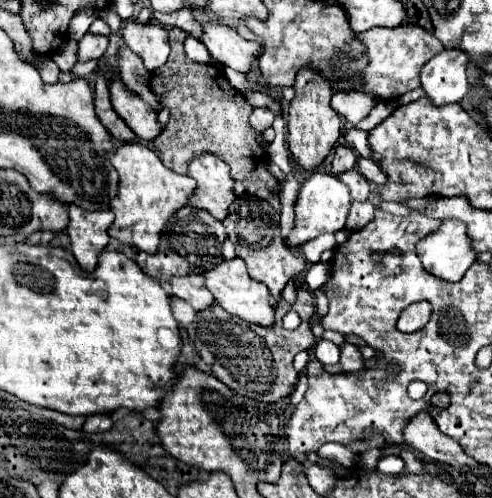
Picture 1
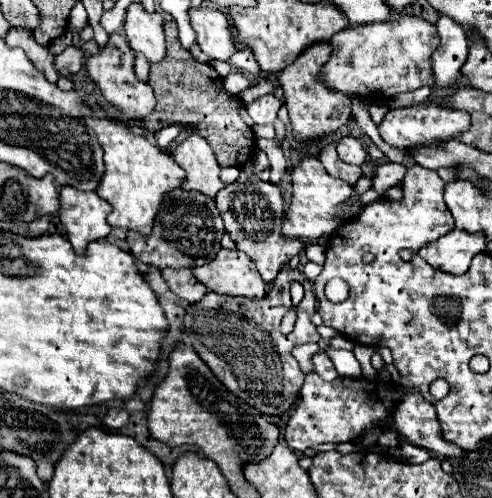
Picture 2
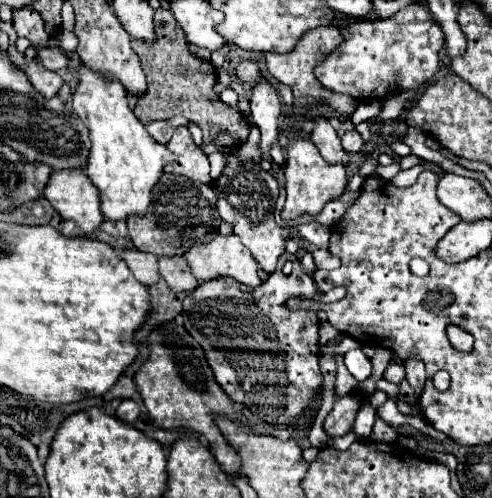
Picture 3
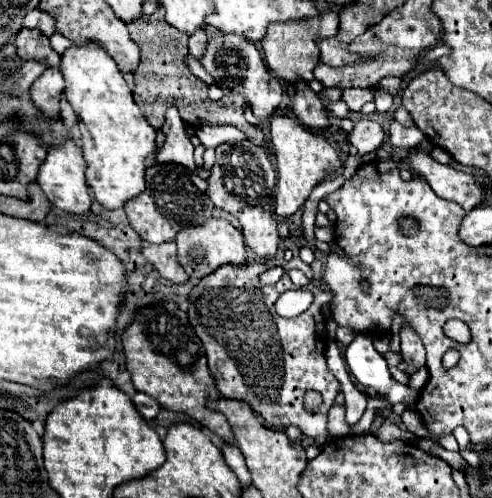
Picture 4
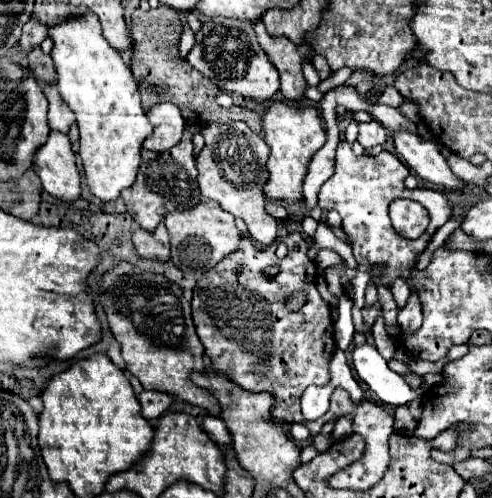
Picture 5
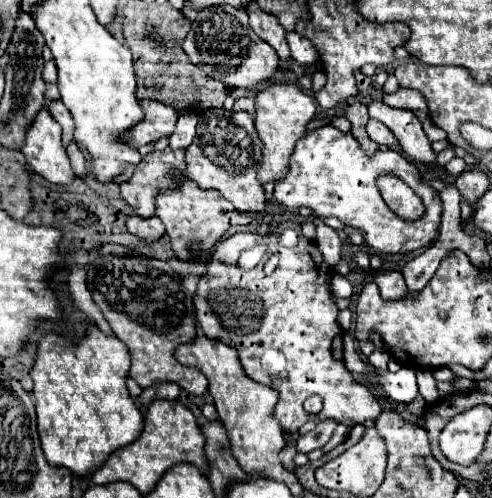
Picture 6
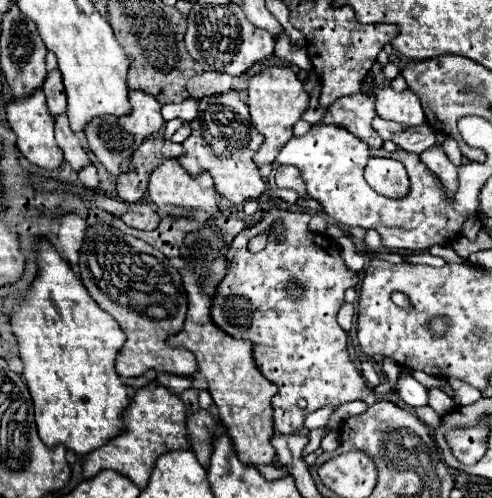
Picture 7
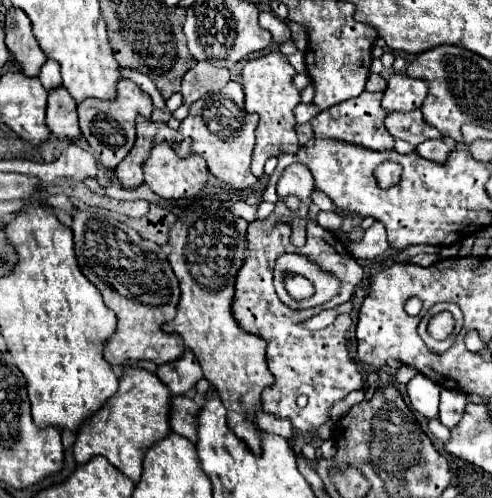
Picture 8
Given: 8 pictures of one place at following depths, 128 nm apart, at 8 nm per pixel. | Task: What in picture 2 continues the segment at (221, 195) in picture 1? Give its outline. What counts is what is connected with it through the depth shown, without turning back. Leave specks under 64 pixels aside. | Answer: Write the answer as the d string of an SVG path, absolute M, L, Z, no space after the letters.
M192 134L174 152L174 160L186 172L184 190L196 190L216 198L226 184L220 180L220 164L204 138Z

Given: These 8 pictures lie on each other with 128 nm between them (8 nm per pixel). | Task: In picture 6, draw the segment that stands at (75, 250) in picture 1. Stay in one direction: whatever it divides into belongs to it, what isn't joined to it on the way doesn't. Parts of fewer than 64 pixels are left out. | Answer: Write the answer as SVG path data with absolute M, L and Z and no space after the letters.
M46 108L38 112L34 124L28 128L22 154L26 156L26 162L32 166L32 170L50 184L68 186L76 178L62 146L62 128L56 124L56 120L52 120Z

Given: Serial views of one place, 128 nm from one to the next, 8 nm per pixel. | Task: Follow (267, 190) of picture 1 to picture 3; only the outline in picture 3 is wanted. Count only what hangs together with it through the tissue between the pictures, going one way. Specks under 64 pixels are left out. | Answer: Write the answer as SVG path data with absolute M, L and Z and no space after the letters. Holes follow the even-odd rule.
M158 8L154 14L154 22L156 22L158 42L152 44L152 48L148 48L148 44L140 44L138 40L132 40L132 48L138 52L138 58L142 62L142 68L146 72L146 80L148 80L148 92L138 98L138 104L134 108L136 118L142 124L150 124L154 120L168 120L176 114L184 116L186 120L190 120L202 128L206 154L210 154L214 150L236 148L242 142L246 142L248 132L250 132L246 118L232 107L226 106L220 100L218 92L214 92L216 68L208 60L200 60L188 50L184 32L176 24L176 18L172 16L170 10ZM220 132L228 132L234 138L234 146L216 142Z

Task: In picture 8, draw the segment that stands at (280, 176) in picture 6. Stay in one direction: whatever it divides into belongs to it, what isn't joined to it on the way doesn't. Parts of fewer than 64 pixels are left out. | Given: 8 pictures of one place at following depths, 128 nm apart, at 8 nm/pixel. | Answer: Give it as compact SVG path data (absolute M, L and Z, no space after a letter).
M270 52L256 60L248 60L242 70L242 86L246 94L246 112L256 112L260 124L256 128L256 146L252 154L252 174L260 178L264 174L264 162L282 152L296 152L298 138L294 132L294 108L300 104L300 90L292 84L296 70L290 66L286 56L280 52Z

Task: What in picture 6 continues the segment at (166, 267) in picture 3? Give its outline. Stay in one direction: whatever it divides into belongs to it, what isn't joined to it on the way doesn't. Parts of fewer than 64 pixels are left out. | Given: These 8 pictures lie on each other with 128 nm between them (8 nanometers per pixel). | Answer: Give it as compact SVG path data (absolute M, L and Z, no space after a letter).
M130 216L126 220L126 226L128 226L130 234L146 240L148 244L158 242L166 234L164 224L160 224L160 218L156 218L156 216L152 220L140 220L138 216Z

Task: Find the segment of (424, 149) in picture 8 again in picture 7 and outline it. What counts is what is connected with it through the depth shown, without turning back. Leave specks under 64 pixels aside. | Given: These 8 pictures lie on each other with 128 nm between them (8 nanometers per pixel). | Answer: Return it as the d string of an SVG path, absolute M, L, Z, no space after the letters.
M434 146L428 152L422 152L420 160L440 178L440 182L446 190L446 196L452 198L456 194L456 188L458 188L458 168L448 160L444 150Z

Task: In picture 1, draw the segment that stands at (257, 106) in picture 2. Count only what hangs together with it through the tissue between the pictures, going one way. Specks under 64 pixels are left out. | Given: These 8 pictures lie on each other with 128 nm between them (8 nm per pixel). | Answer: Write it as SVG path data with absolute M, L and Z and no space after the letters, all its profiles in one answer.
M256 108L250 116L250 126L256 132L264 132L266 128L272 126L272 120L274 120L274 114L268 108Z

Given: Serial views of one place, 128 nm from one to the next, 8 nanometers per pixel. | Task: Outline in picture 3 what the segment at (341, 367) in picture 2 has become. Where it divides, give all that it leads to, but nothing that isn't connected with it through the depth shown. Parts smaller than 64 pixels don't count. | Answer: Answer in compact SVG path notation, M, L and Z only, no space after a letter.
M360 348L346 352L346 354L344 354L344 364L346 364L348 372L350 372L358 382L366 380L366 378L372 374L372 364L370 364L370 360L364 356L364 352L362 352Z

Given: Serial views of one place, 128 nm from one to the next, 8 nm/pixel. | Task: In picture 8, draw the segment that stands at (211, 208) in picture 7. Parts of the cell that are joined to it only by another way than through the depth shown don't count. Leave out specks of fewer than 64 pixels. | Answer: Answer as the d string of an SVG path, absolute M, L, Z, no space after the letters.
M158 144L156 148L152 148L150 158L144 164L144 176L146 176L146 184L150 186L150 190L168 200L178 200L178 198L196 200L202 196L204 186L208 184L208 168L206 168L204 158L196 154L178 158L176 152L168 144Z

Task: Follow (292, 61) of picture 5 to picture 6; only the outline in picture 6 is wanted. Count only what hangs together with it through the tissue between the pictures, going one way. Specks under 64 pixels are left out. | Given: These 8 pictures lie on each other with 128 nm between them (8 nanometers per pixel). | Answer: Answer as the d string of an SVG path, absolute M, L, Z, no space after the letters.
M252 2L248 8L246 8L248 16L250 16L250 28L256 32L258 38L262 38L264 42L268 42L278 58L280 58L280 70L288 72L290 66L288 62L292 60L292 54L290 54L290 48L288 48L288 42L286 42L286 30L278 24L278 20L274 16L268 16L266 12L260 12L260 8L256 6L256 2Z

